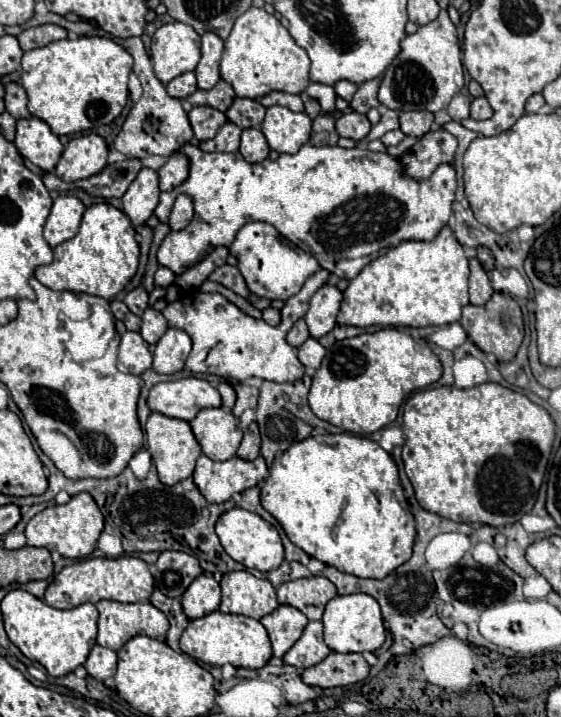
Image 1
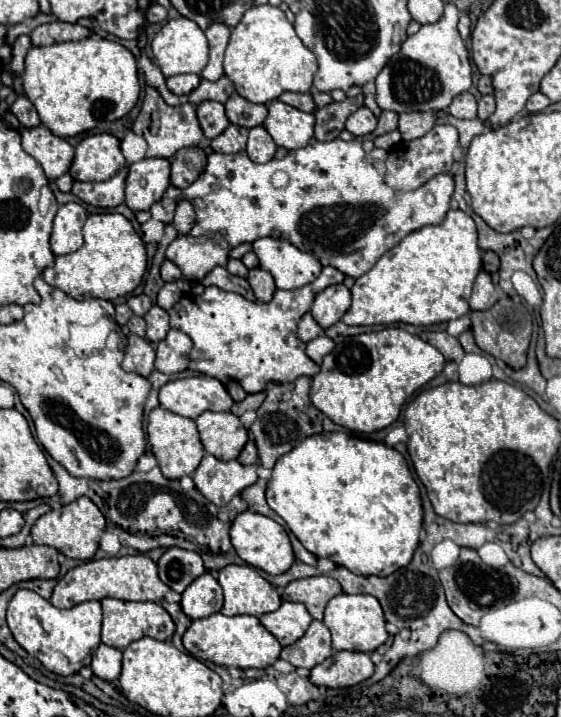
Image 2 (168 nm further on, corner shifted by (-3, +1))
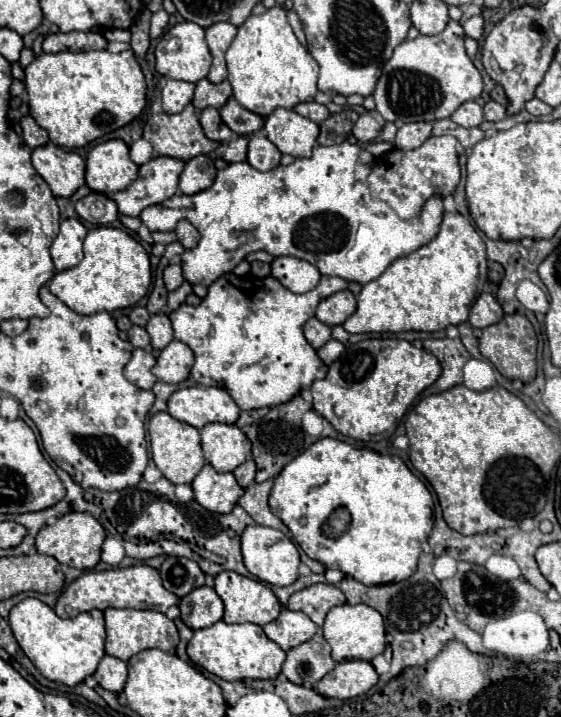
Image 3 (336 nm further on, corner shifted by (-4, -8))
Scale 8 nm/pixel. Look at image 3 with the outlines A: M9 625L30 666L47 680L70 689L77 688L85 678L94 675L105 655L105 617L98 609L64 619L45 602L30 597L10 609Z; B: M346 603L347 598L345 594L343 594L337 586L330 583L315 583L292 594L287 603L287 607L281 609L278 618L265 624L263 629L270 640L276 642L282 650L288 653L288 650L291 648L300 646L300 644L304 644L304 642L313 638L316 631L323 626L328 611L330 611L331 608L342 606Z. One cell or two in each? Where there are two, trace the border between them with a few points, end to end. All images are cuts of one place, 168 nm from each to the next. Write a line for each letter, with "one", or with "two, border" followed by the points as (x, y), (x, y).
A: one
B: two, border (286, 608), (303, 611), (319, 628)

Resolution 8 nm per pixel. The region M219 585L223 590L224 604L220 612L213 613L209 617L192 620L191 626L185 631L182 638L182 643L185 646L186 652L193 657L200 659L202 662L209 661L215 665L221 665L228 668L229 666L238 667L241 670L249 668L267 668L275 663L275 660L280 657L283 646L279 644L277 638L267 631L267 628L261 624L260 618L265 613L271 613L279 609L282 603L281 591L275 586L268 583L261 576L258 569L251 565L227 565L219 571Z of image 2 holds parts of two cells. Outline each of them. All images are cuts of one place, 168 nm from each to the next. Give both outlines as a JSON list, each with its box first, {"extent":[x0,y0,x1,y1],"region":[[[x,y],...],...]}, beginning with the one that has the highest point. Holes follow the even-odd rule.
[{"extent":[218,565,282,618],"region":[[[227,565],[227,567],[219,571],[218,580],[224,594],[224,604],[220,611],[223,615],[247,614],[261,618],[265,613],[271,613],[271,611],[275,611],[281,606],[282,597],[280,596],[280,589],[268,583],[261,576],[258,569],[251,567],[251,565]]]},{"extent":[182,612,283,670],"region":[[[221,612],[192,620],[183,635],[182,643],[186,652],[202,662],[209,661],[226,668],[235,666],[241,670],[272,666],[283,649],[277,638],[261,624],[260,618],[247,614],[228,616]]]}]

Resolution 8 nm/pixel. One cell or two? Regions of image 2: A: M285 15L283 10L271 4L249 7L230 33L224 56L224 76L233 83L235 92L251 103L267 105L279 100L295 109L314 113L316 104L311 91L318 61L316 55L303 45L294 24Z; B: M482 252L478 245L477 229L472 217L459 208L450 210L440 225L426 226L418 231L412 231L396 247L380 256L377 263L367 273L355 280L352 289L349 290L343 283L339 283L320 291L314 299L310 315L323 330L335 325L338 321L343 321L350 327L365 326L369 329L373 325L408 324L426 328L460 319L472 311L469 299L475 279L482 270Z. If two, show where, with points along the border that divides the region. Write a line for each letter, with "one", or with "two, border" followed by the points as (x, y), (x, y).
A: two, border (310, 92), (286, 91), (278, 99)
B: two, border (350, 290), (350, 305), (340, 320)

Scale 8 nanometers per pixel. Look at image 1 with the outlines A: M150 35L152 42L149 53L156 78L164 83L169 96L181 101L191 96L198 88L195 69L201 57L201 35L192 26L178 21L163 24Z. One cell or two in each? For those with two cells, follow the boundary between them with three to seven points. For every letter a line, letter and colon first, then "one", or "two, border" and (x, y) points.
A: two, border (194, 71), (180, 73), (165, 85)

